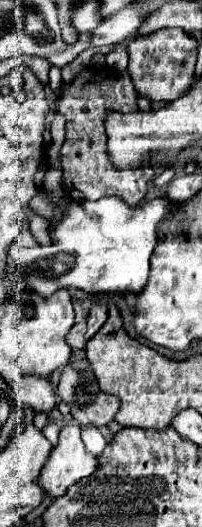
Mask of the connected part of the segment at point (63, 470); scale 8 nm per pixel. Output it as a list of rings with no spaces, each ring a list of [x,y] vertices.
[[[65,425],[59,433],[59,443],[51,449],[41,469],[39,485],[51,497],[61,497],[73,483],[93,475],[97,465],[99,459],[91,455],[81,441],[81,427]]]

